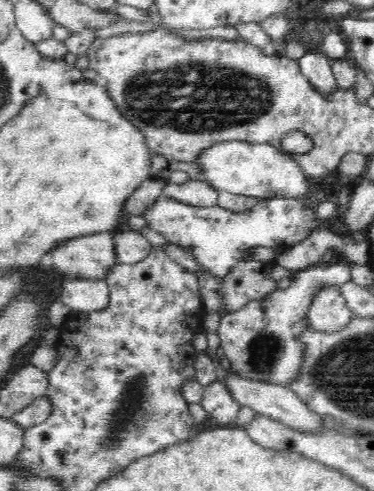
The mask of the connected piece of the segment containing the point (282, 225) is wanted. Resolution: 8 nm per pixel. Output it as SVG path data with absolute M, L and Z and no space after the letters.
M163 196L158 199L156 205L150 207L150 211L144 215L144 218L148 220L150 230L160 233L168 243L181 246L196 259L198 265L208 270L210 275L214 274L221 278L232 270L232 267L249 257L250 249L268 247L280 253L286 247L304 241L314 228L319 227L316 210L300 199L264 199L259 200L250 209L232 212L232 210L223 209L218 204L212 207L192 207Z

